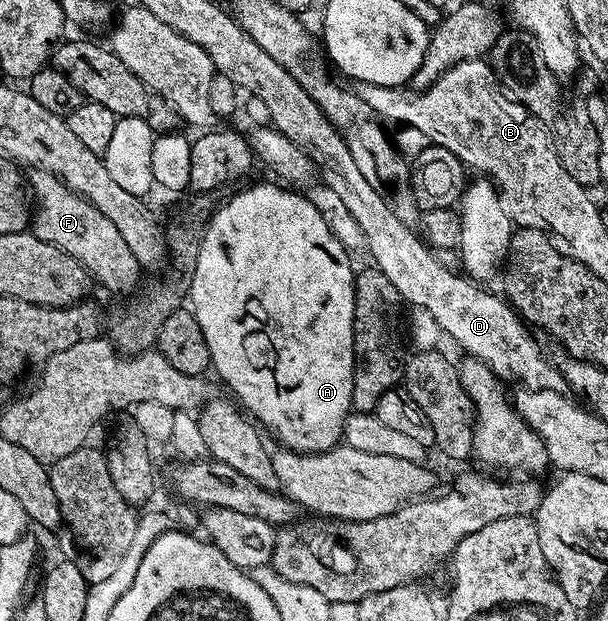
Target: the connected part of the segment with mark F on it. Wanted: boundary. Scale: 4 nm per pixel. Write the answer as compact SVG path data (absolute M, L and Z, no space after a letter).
M30 169L27 186L35 203L31 210L31 232L35 237L67 252L67 256L84 266L89 271L90 279L96 285L98 282L103 289L113 294L129 295L138 289L137 281L143 274L143 267L135 260L131 248L127 248L119 228L115 228L115 224L111 224L99 208L95 208L86 198L80 198L46 170Z

